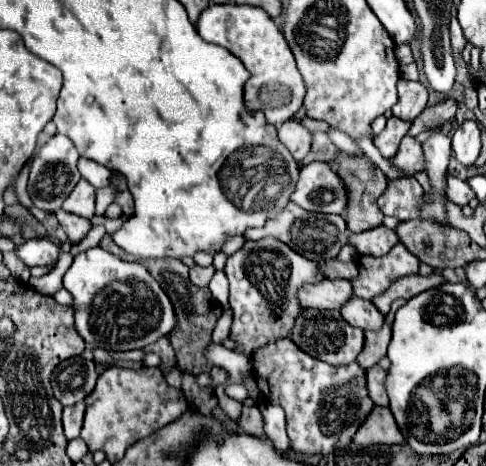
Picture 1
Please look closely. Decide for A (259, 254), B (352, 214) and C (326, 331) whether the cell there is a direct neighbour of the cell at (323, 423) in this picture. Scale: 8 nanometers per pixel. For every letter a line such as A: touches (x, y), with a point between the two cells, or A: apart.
A: touches (268, 343)
B: apart
C: touches (317, 357)

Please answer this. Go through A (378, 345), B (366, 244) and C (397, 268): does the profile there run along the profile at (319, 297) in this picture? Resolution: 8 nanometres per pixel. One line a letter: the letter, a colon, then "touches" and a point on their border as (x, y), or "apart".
A: apart
B: apart
C: touches (351, 287)

